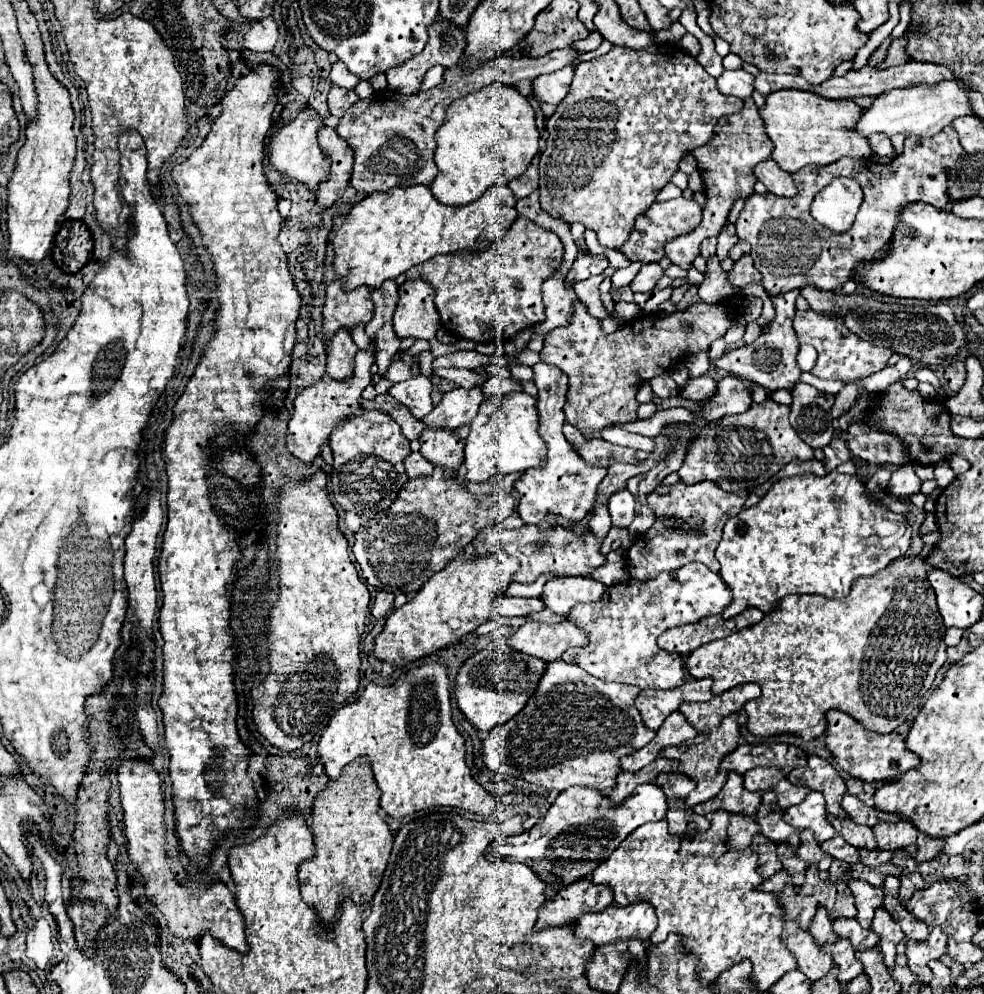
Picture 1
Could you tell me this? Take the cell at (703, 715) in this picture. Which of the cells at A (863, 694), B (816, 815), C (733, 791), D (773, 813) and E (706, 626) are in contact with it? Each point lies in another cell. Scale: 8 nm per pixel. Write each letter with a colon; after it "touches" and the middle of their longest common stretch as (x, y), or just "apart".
A: touches (742, 684)
B: apart
C: apart
D: apart
E: apart

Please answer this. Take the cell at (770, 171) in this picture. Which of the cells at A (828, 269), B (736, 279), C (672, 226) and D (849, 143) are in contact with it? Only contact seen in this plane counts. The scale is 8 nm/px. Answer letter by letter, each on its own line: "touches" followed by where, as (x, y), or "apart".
A: touches (786, 196)
B: apart
C: apart
D: touches (779, 166)

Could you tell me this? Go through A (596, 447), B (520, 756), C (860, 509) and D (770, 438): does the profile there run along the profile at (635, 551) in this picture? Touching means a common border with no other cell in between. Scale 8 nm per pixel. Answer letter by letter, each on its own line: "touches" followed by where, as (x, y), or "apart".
A: apart
B: apart
C: touches (721, 539)
D: touches (715, 484)

